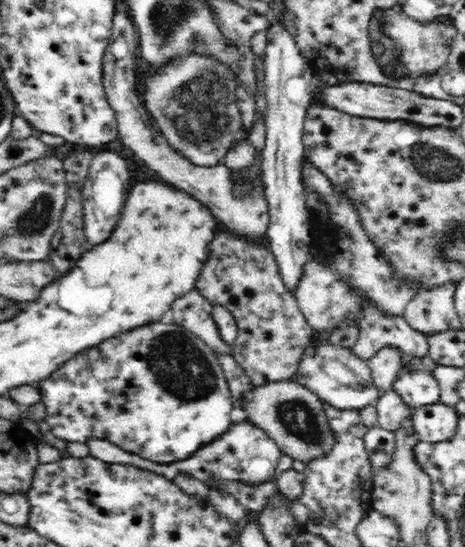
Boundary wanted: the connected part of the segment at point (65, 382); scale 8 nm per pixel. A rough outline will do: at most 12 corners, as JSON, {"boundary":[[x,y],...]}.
{"boundary":[[152,323],[35,381],[65,443],[158,464],[232,423],[214,348]]}

